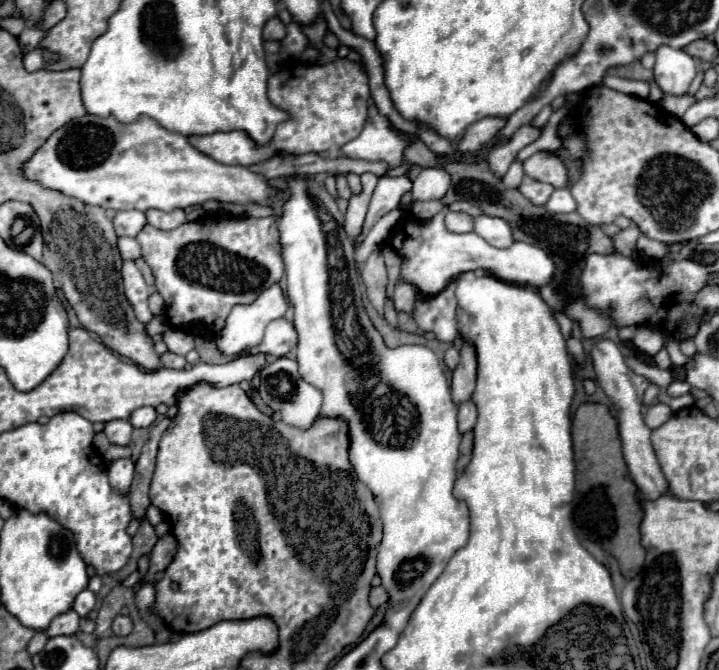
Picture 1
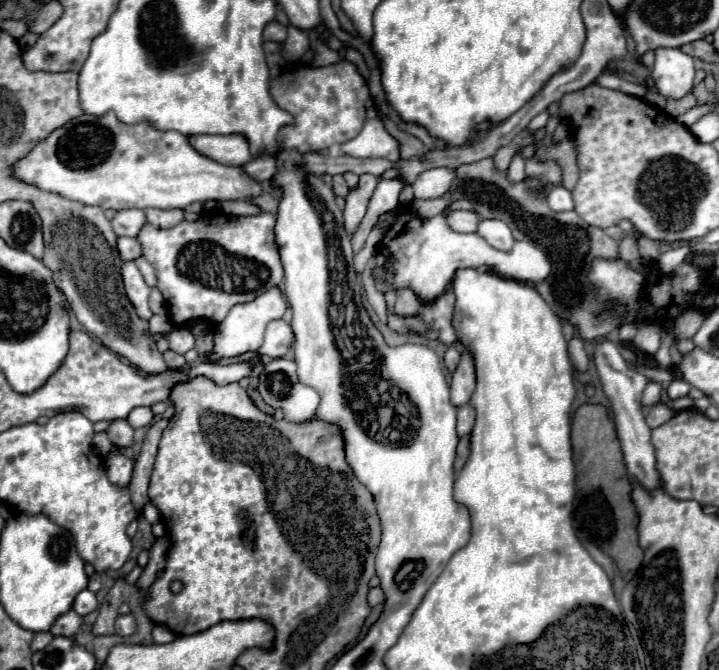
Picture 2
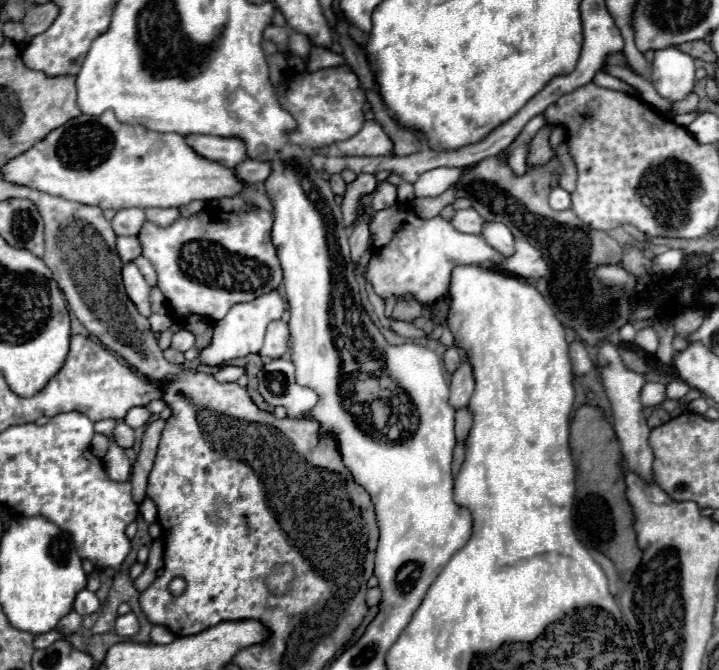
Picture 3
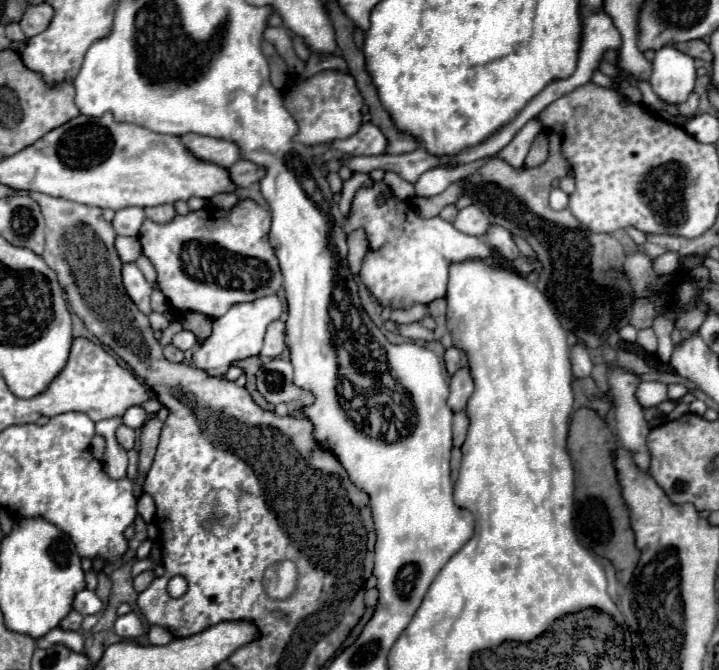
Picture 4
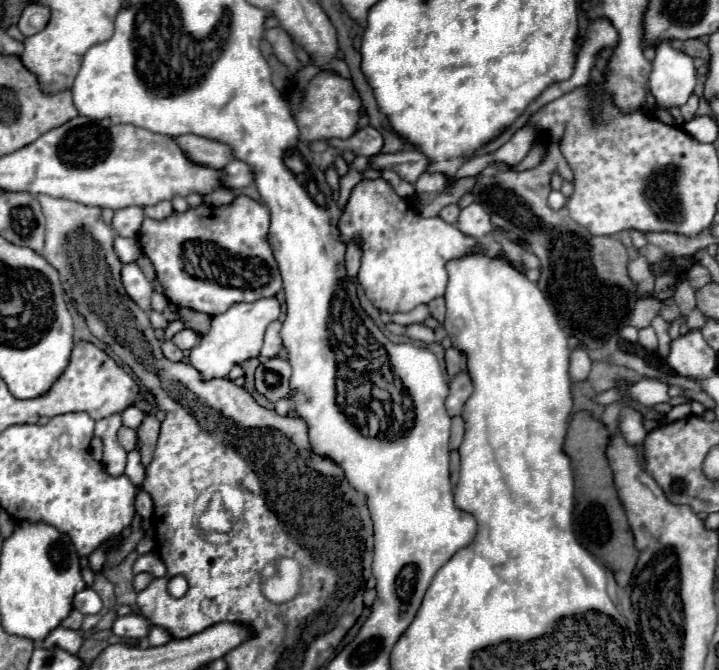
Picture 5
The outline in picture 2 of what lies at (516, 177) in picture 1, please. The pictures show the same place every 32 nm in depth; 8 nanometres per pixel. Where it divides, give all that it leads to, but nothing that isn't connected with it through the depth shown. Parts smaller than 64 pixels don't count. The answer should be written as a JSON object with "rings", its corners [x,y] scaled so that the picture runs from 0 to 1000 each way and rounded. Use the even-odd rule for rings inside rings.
{"rings":[[[723,227],[712,236],[712,245],[709,245],[709,251],[707,251],[707,269],[712,272],[712,275],[718,275],[718,272],[723,272],[723,269],[729,269],[732,266],[732,257],[729,257],[729,236],[723,233]]]}

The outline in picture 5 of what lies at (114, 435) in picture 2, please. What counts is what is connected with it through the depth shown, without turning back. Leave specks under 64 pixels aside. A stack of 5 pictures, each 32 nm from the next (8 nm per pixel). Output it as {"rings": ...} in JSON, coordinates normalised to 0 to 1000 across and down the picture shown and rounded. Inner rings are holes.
{"rings":[[[170,636],[170,639],[164,642],[164,657],[167,657],[167,663],[170,663],[170,669],[172,669],[175,675],[186,672],[186,669],[189,669],[189,642]]]}

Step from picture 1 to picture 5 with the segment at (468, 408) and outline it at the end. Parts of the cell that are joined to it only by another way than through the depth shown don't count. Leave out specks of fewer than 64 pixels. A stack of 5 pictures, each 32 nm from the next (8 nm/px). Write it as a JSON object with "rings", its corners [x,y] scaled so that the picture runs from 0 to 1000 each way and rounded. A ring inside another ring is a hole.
{"rings":[[[631,621],[629,624],[629,651],[626,651],[626,669],[637,669],[645,657],[645,624],[643,621]]]}

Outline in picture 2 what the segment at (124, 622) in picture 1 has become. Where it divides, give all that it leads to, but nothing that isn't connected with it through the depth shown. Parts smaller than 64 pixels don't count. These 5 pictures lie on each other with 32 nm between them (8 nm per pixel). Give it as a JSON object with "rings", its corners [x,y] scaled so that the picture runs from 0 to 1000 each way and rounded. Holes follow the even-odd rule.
{"rings":[[[178,916],[178,919],[164,919],[161,922],[161,931],[159,931],[159,943],[164,949],[181,949],[184,943],[189,940],[189,931],[186,931],[186,922]]]}

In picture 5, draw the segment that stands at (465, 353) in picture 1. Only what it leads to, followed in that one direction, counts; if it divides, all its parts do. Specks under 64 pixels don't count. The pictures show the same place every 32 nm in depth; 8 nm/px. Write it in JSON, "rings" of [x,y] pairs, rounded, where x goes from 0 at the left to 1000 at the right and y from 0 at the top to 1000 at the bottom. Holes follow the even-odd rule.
{"rings":[[[643,552],[626,570],[626,591],[620,597],[620,609],[623,609],[626,621],[643,618],[643,609],[645,609],[648,597],[654,594],[654,588],[656,588],[656,567],[654,567],[651,555]]]}

